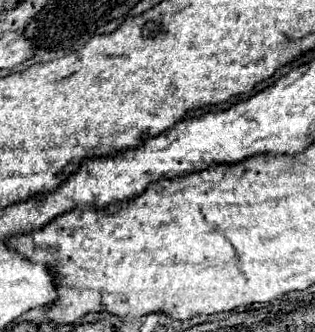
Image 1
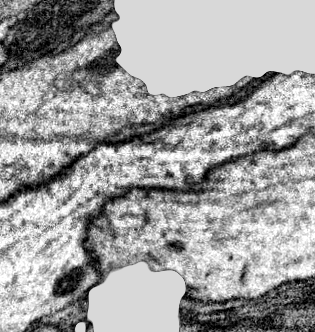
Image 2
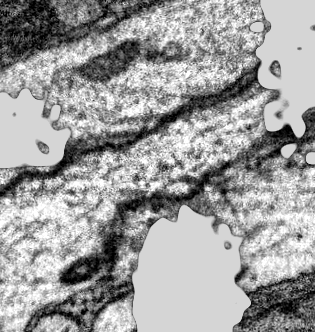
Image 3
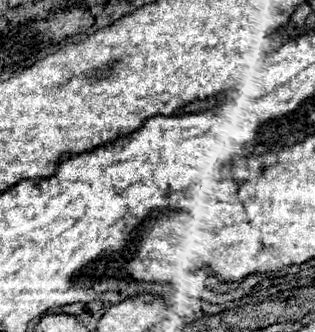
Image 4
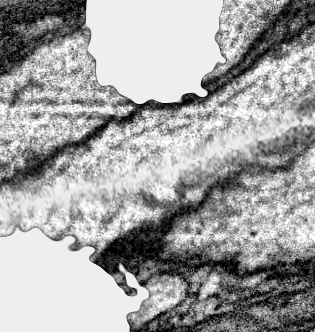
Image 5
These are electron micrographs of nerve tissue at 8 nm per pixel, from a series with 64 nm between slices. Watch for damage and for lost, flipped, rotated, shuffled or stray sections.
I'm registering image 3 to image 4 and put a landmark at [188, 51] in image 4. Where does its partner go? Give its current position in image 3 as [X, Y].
[193, 46]

